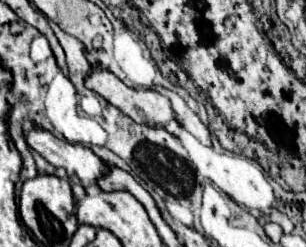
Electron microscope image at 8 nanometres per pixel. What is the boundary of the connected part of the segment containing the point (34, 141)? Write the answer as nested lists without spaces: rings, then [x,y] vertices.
[[[32,125],[32,129],[26,131],[24,137],[34,151],[38,151],[54,167],[64,167],[70,179],[74,183],[80,183],[82,187],[96,183],[96,179],[106,173],[104,161],[94,155],[92,149],[62,141],[40,125]]]

